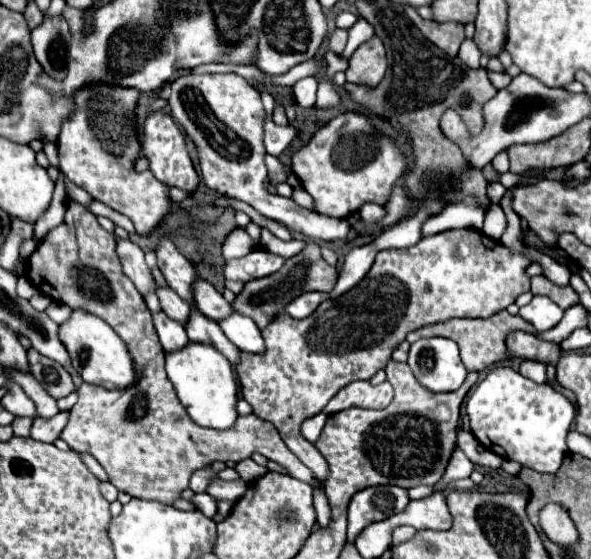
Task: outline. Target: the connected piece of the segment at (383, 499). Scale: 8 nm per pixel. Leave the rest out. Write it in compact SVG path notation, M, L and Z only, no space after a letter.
M396 485L362 489L348 505L348 541L354 543L364 527L404 511L408 503L408 491Z

